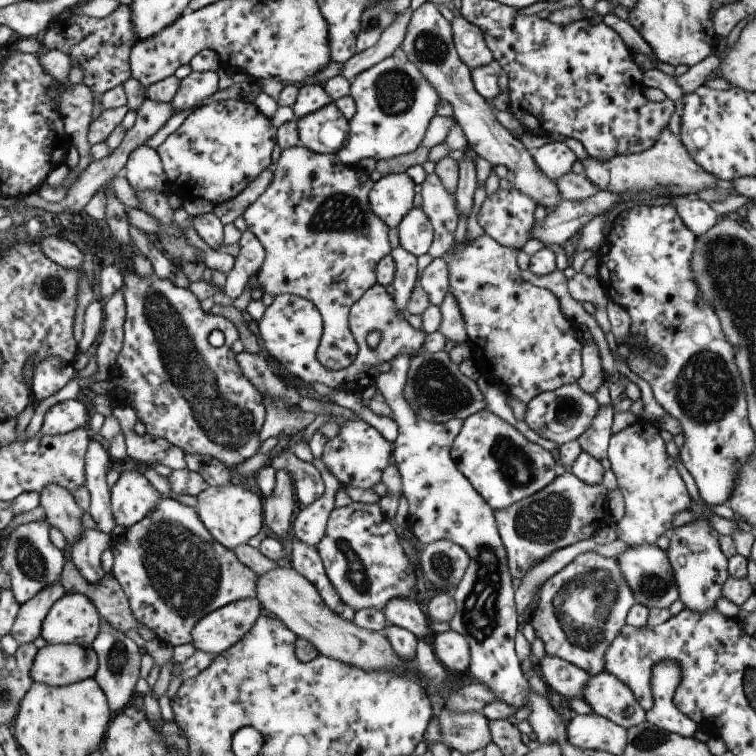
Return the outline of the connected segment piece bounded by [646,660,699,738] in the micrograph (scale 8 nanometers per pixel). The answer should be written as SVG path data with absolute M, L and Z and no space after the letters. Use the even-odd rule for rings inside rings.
M664 660L662 664L656 664L656 668L652 668L651 676L654 704L646 711L646 721L684 738L694 737L699 727L695 721L684 716L673 701L675 690L682 680L682 668L678 668L674 660Z

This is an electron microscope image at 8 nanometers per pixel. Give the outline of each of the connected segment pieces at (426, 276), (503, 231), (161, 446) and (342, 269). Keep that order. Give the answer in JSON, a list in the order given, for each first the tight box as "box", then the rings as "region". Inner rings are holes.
[{"box":[418,258,449,306],"region":[[[445,258],[432,259],[419,275],[418,284],[428,293],[430,302],[440,306],[449,289],[448,264]]]},{"box":[477,187,536,249],"region":[[[512,187],[510,190],[499,188],[491,196],[487,196],[478,212],[477,219],[486,235],[498,241],[500,246],[506,248],[522,249],[524,244],[532,238],[534,228],[534,210],[536,202],[520,190]]]},{"box":[112,407,187,471],"region":[[[114,407],[112,415],[120,420],[127,456],[132,460],[138,460],[143,468],[154,467],[157,464],[164,464],[173,471],[187,468],[185,452],[181,448],[170,444],[165,438],[154,438],[148,433],[140,436],[134,431],[133,413],[130,407]]]},{"box":[243,146,390,370],"region":[[[296,146],[288,148],[288,150],[281,150],[280,158],[276,162],[276,170],[273,171],[273,179],[267,186],[265,192],[244,211],[243,217],[248,226],[247,230],[252,232],[260,241],[260,244],[265,250],[265,260],[258,270],[257,278],[259,280],[260,288],[264,294],[269,294],[273,297],[282,293],[290,293],[296,296],[310,300],[316,308],[320,311],[323,320],[323,335],[320,341],[320,346],[316,353],[318,362],[324,365],[324,368],[330,370],[340,370],[346,368],[356,358],[358,352],[358,345],[355,341],[355,336],[349,328],[349,312],[351,306],[362,298],[362,295],[377,283],[376,265],[379,260],[382,260],[386,255],[390,255],[390,241],[388,240],[388,224],[384,224],[384,220],[380,220],[369,204],[369,192],[374,181],[363,169],[347,164],[342,164],[335,154],[316,154],[306,147]]]}]

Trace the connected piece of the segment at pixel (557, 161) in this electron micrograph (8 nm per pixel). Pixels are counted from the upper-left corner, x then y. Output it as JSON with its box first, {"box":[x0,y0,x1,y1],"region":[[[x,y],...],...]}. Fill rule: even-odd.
{"box":[531,141,576,181],"region":[[[555,141],[531,151],[537,166],[553,181],[572,171],[576,155],[564,141]]]}

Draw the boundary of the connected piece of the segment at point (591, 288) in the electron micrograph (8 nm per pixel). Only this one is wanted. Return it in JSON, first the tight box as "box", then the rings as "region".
{"box":[566,271,611,334],"region":[[[578,271],[572,278],[568,279],[566,286],[568,286],[570,296],[576,301],[581,303],[591,302],[596,306],[596,314],[593,314],[593,317],[598,322],[598,326],[602,328],[602,332],[608,334],[611,328],[608,314],[606,313],[609,298],[602,290],[598,278],[587,276],[582,271]]]}

